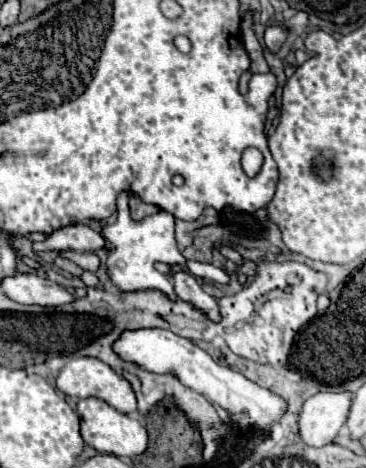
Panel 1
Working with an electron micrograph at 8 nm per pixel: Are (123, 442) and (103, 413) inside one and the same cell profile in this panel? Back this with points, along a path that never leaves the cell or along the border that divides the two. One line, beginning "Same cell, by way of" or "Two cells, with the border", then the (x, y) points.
Same cell, by way of (111, 430)

